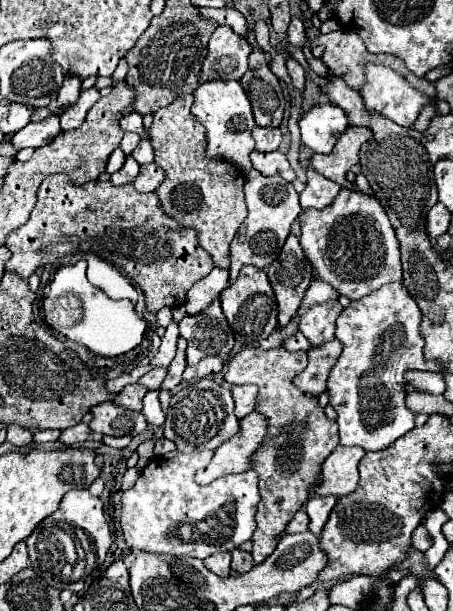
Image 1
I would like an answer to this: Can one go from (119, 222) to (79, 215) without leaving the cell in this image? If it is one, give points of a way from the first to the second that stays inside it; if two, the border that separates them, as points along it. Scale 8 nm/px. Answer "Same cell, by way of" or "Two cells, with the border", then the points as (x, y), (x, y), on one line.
Same cell, by way of (99, 224)

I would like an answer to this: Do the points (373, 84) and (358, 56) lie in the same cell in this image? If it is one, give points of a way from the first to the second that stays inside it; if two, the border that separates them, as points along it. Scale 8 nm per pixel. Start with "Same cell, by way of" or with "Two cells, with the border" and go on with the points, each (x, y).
Two cells, with the border (358, 90), (361, 87), (361, 82), (364, 82), (365, 79), (365, 66), (367, 64), (380, 64), (397, 71), (412, 84), (412, 87), (427, 94)

